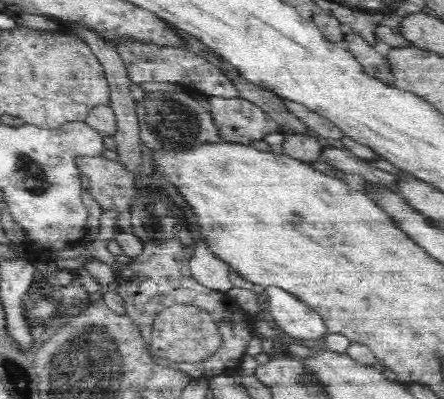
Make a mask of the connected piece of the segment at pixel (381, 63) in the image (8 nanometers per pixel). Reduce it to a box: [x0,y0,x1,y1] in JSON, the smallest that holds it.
[343,29,392,83]

